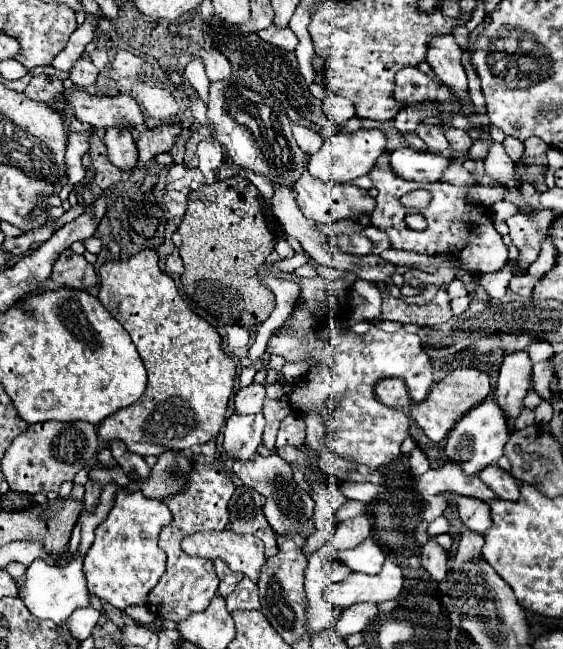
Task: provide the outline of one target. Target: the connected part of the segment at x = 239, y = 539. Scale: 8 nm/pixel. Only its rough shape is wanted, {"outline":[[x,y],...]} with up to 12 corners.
{"outline":[[232,529],[198,531],[182,541],[188,555],[222,559],[258,581],[264,543]]}

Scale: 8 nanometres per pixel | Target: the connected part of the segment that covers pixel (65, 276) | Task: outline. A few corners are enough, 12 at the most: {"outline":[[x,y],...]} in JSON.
{"outline":[[64,249],[52,275],[34,293],[90,289],[94,267],[78,253]]}

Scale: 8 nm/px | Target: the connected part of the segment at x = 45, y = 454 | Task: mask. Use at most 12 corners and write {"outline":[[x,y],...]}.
{"outline":[[30,425],[4,453],[12,491],[58,491],[96,465],[96,425]]}

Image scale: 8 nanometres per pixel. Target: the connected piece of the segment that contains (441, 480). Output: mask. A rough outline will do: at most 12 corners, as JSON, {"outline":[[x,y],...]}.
{"outline":[[444,463],[416,477],[416,493],[456,493],[482,501],[496,495],[478,475]]}

